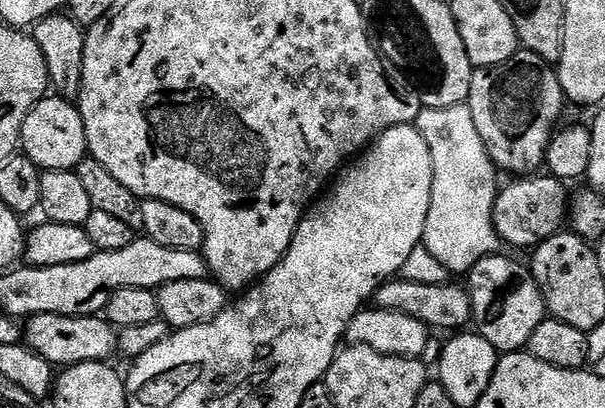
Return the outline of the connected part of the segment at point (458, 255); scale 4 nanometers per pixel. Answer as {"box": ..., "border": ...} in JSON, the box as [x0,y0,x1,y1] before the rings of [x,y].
{"box":[417,104,501,275],"border":[[[466,104],[436,110],[424,108],[419,114],[417,125],[433,156],[433,192],[429,200],[429,216],[425,216],[422,245],[427,246],[429,252],[450,270],[452,275],[466,275],[478,262],[500,249],[501,239],[494,226],[494,202],[501,189],[501,174],[495,161],[489,156],[481,135],[477,132],[477,124],[473,124],[471,110]]]}

